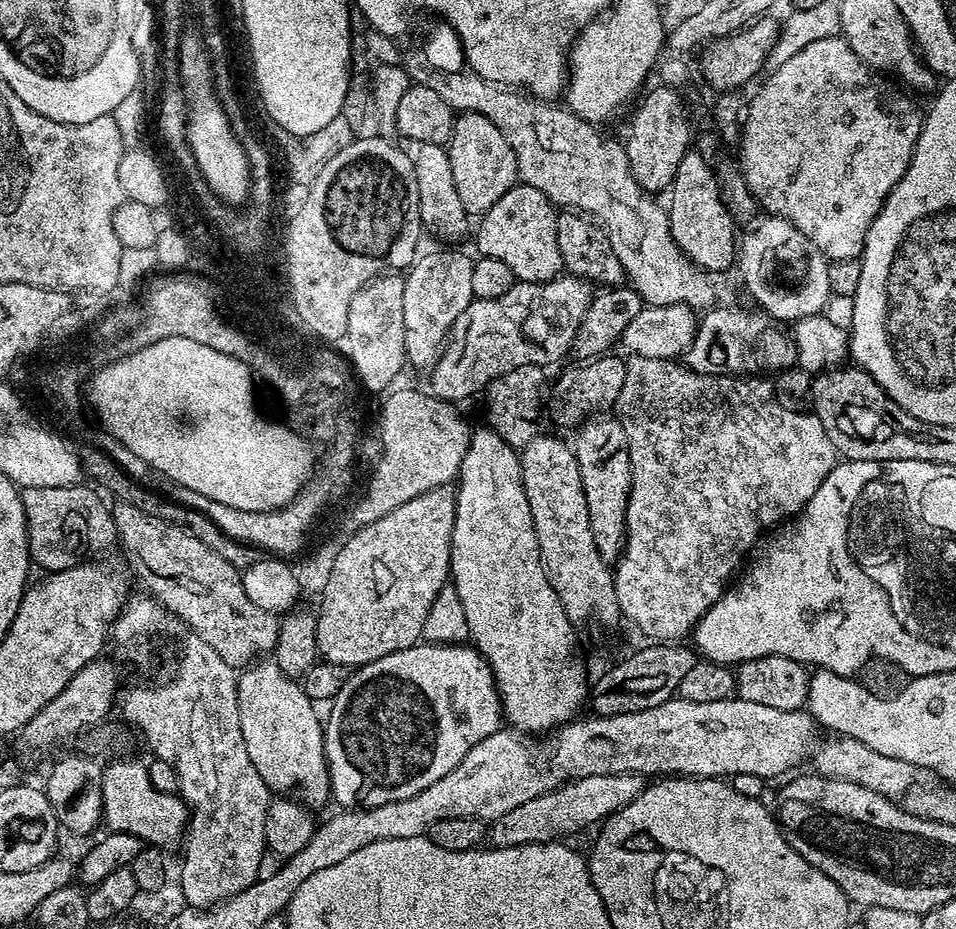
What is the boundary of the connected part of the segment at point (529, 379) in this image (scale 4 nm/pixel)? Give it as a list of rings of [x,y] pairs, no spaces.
[[[527,364],[518,366],[506,374],[502,374],[497,380],[489,382],[482,399],[488,407],[488,420],[492,431],[510,447],[523,450],[527,444],[534,442],[545,431],[544,428],[544,391],[549,391],[550,380],[544,377],[545,369],[539,364]]]

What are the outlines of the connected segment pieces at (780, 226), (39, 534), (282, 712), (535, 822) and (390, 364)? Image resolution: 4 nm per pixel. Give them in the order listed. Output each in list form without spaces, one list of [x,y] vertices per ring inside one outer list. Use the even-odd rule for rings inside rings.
[[[765,215],[752,224],[748,237],[738,244],[738,269],[748,292],[759,307],[778,322],[795,322],[807,316],[818,316],[830,301],[830,274],[827,256],[781,216]]]
[[[83,483],[73,484],[72,487],[67,488],[66,486],[38,486],[37,488],[26,488],[23,489],[22,495],[24,498],[24,513],[26,514],[26,526],[28,527],[28,553],[32,556],[32,563],[38,569],[45,568],[43,571],[45,573],[51,574],[53,572],[61,572],[62,570],[70,570],[71,568],[77,568],[79,564],[91,561],[93,558],[100,558],[105,555],[104,552],[108,547],[115,545],[117,543],[118,537],[116,535],[116,523],[112,517],[109,505],[106,503],[104,505],[105,497],[101,495],[95,487],[87,486],[84,488]]]
[[[264,658],[239,673],[236,689],[246,754],[250,754],[250,762],[254,762],[254,770],[258,770],[262,782],[266,782],[268,789],[276,794],[292,794],[297,788],[301,796],[299,799],[308,806],[329,803],[328,758],[324,753],[325,725],[322,716],[316,713],[317,705],[306,695],[303,687],[287,677],[274,659]]]
[[[594,774],[590,778],[570,780],[553,792],[530,798],[530,802],[522,802],[522,806],[510,810],[510,814],[502,814],[502,818],[491,821],[491,847],[510,850],[523,844],[547,844],[568,838],[564,836],[572,836],[591,824],[599,825],[609,816],[615,816],[622,806],[630,806],[645,787],[645,777],[634,774]]]
[[[385,274],[360,288],[358,294],[354,294],[354,302],[350,302],[346,337],[348,356],[352,359],[350,364],[359,383],[372,392],[383,393],[391,389],[397,383],[396,375],[406,368],[404,323],[402,322],[403,293],[404,276]]]

